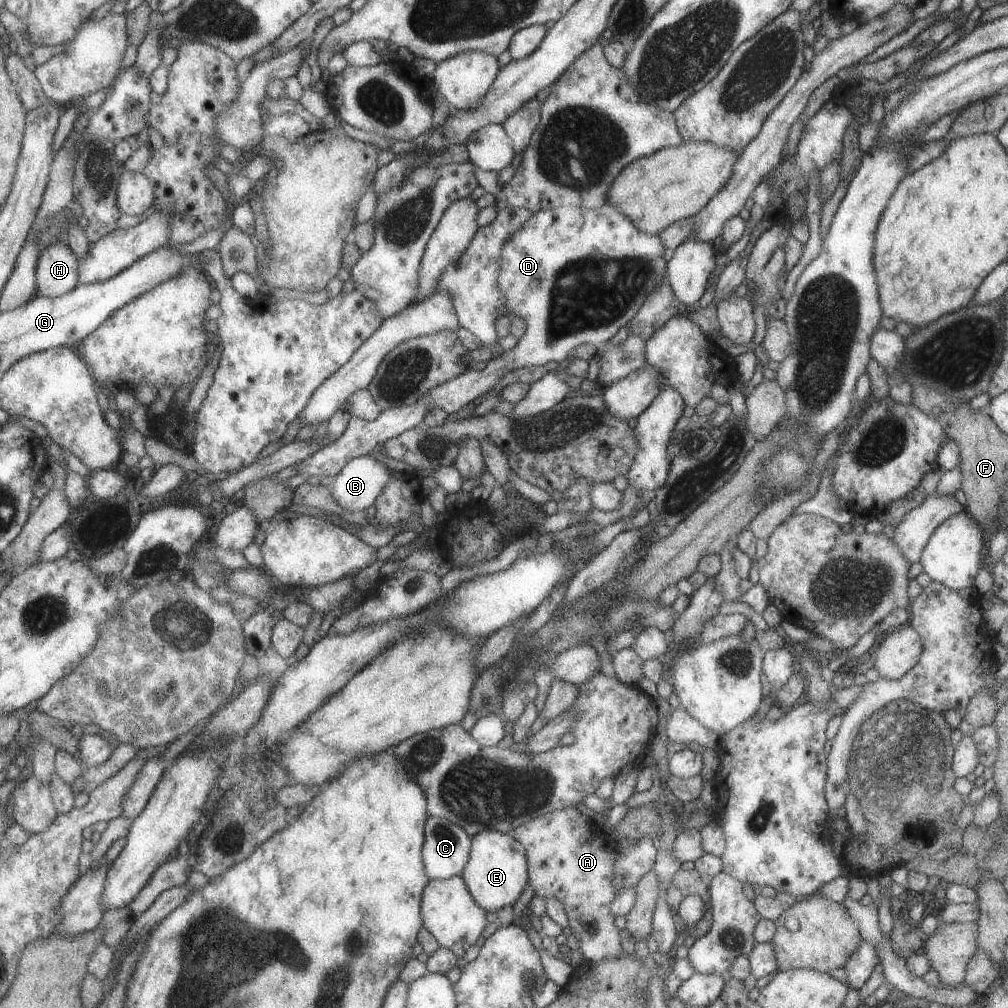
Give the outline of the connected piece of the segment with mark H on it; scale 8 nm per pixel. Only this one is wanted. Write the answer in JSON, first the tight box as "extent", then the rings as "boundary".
{"extent":[37,242,80,298],"boundary":[[[57,242],[40,252],[37,273],[40,295],[49,298],[65,296],[80,285],[80,259],[67,244]]]}

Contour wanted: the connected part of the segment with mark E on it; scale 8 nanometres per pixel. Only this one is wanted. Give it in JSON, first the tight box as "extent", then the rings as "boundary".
{"extent":[463,830,528,912],"boundary":[[[485,830],[470,837],[469,858],[463,867],[463,882],[471,898],[485,912],[512,906],[528,882],[527,859],[523,845],[510,834]]]}

